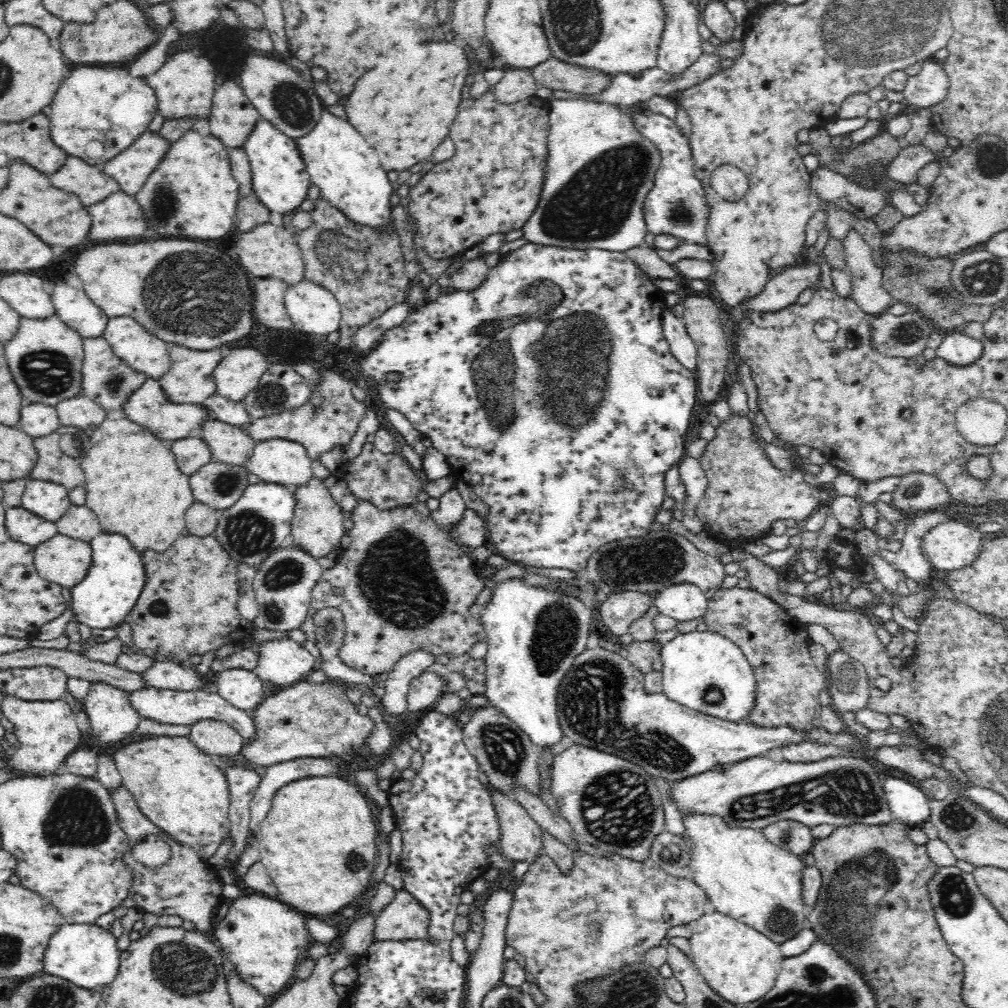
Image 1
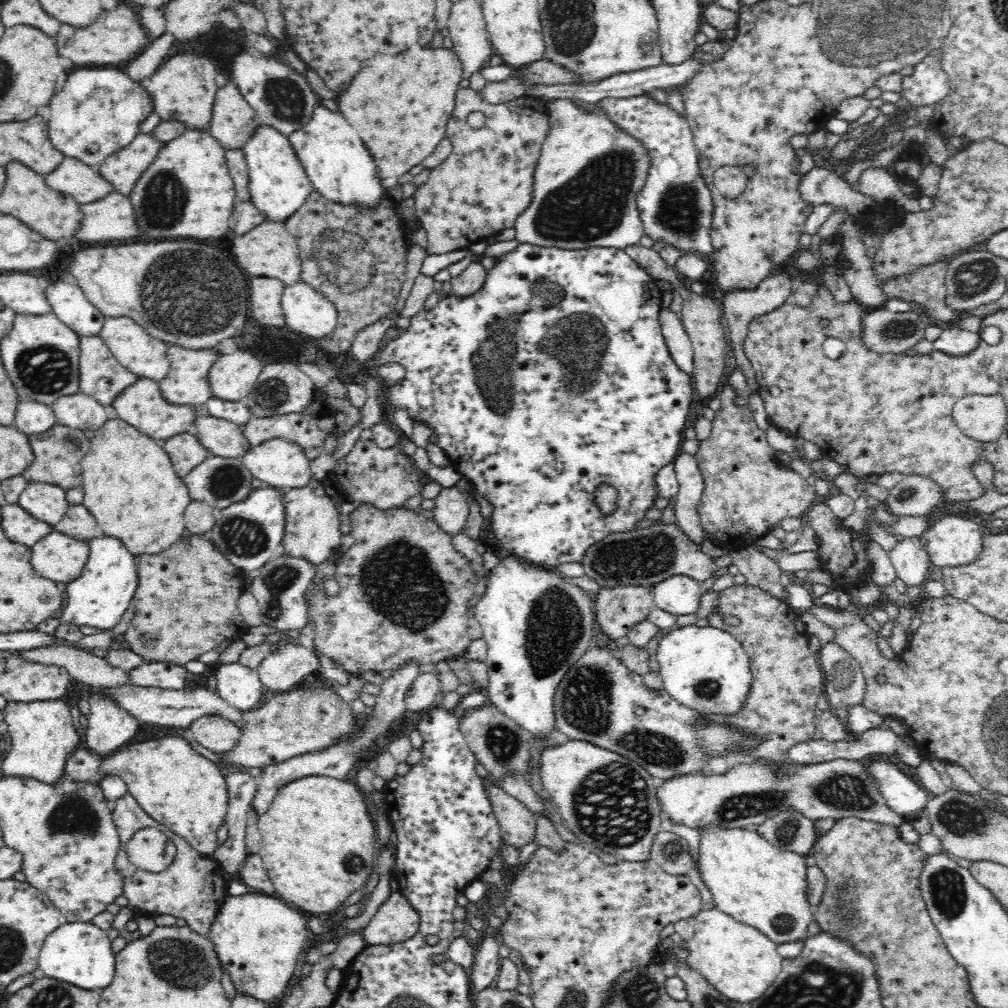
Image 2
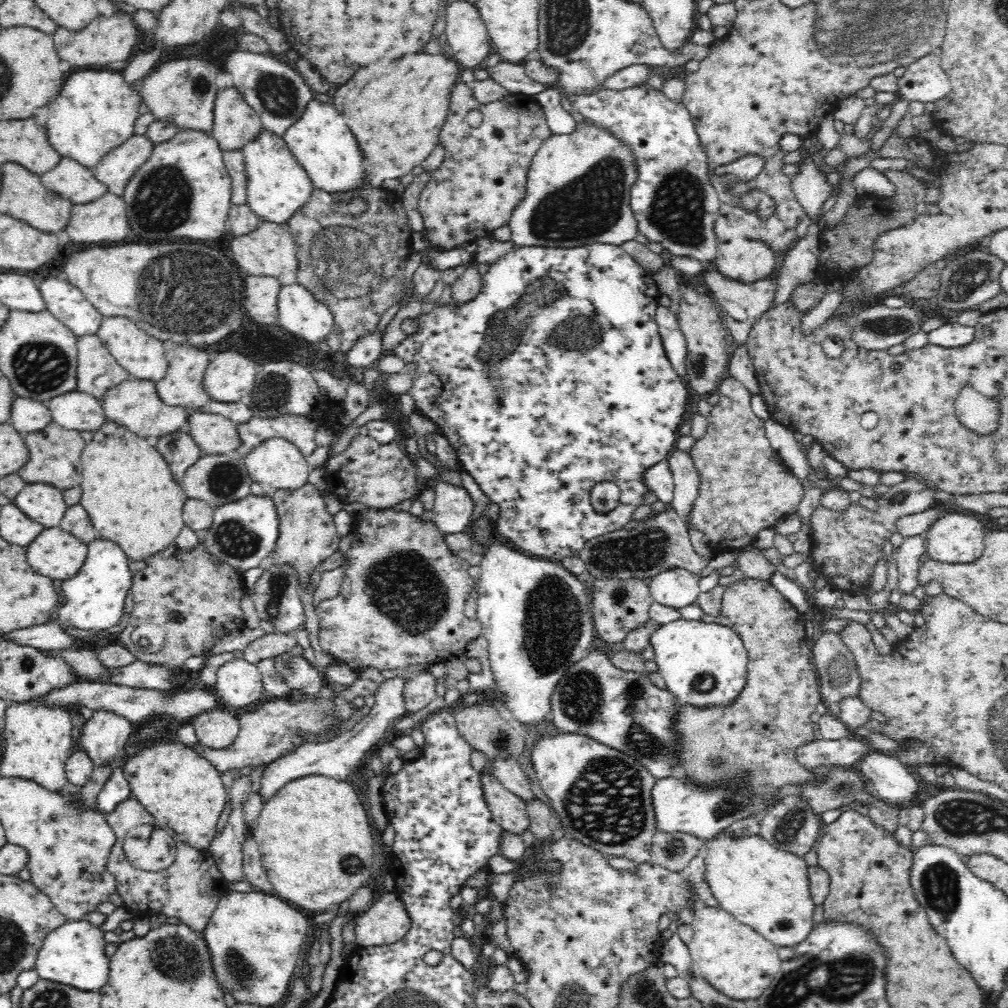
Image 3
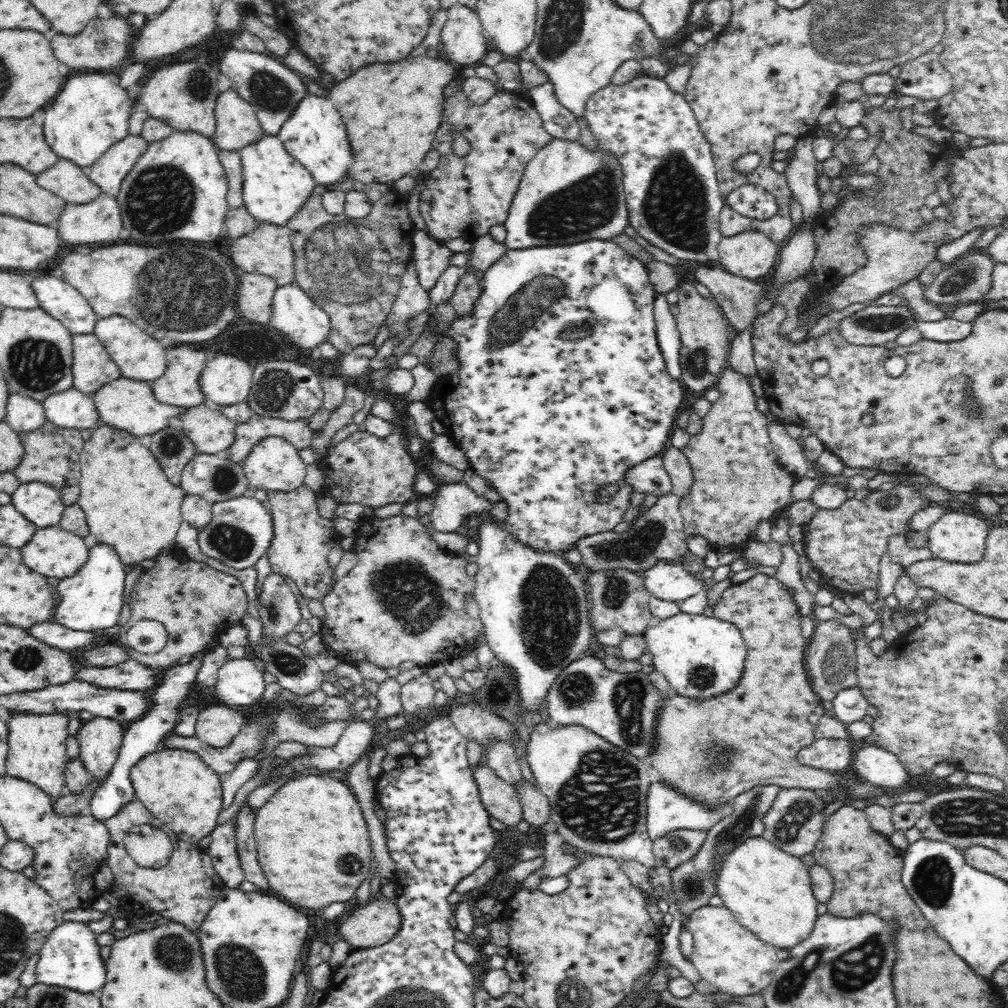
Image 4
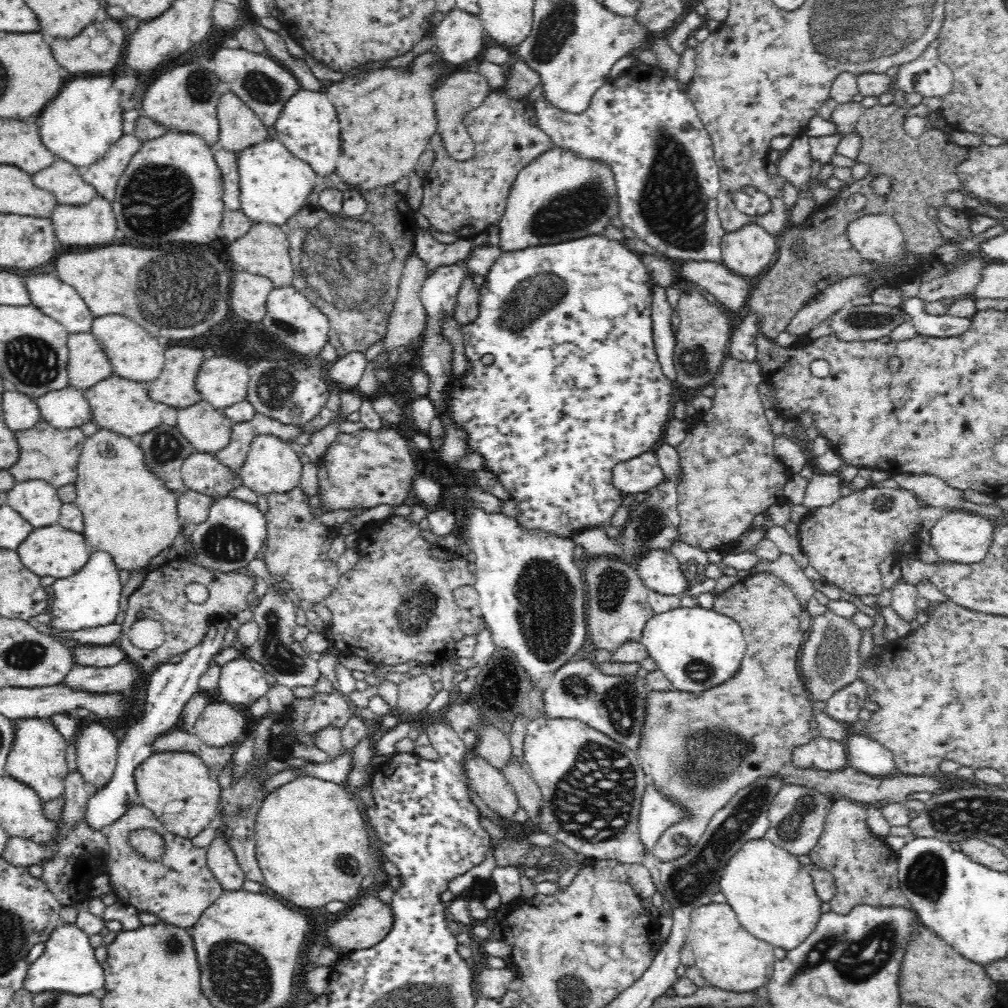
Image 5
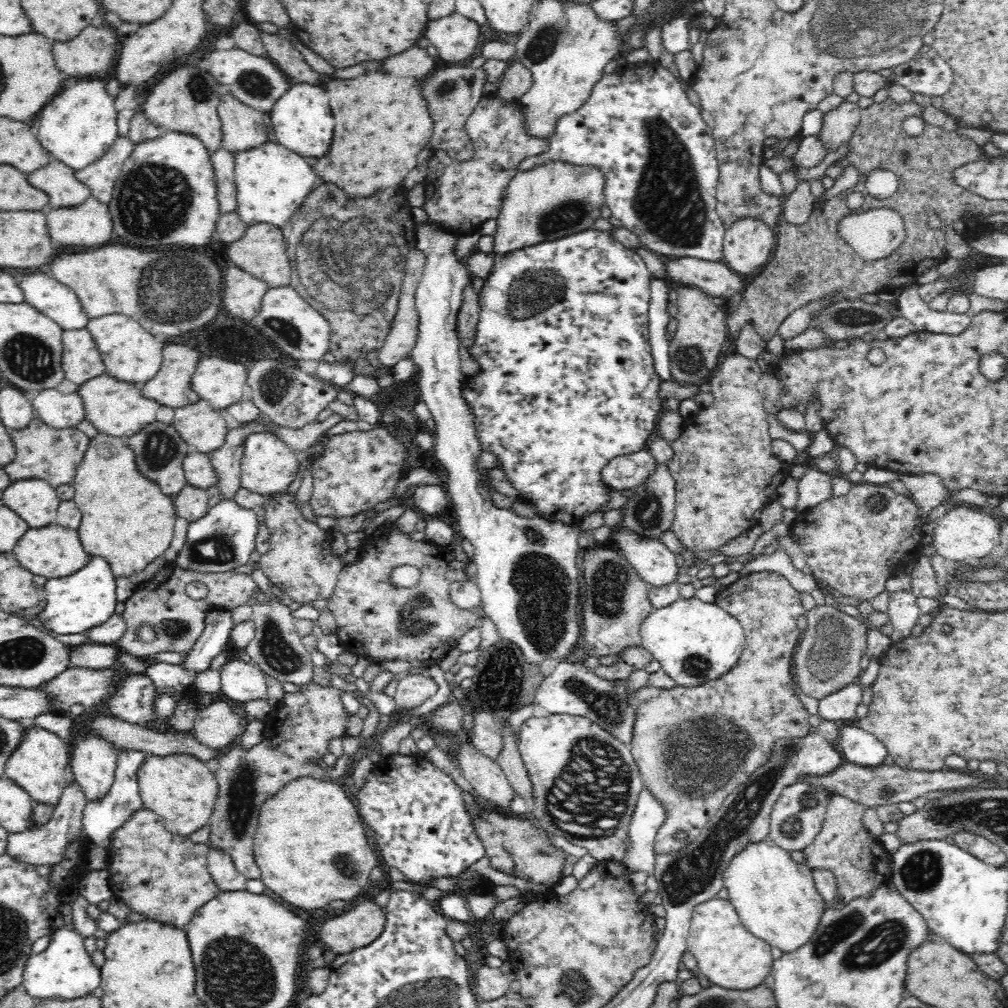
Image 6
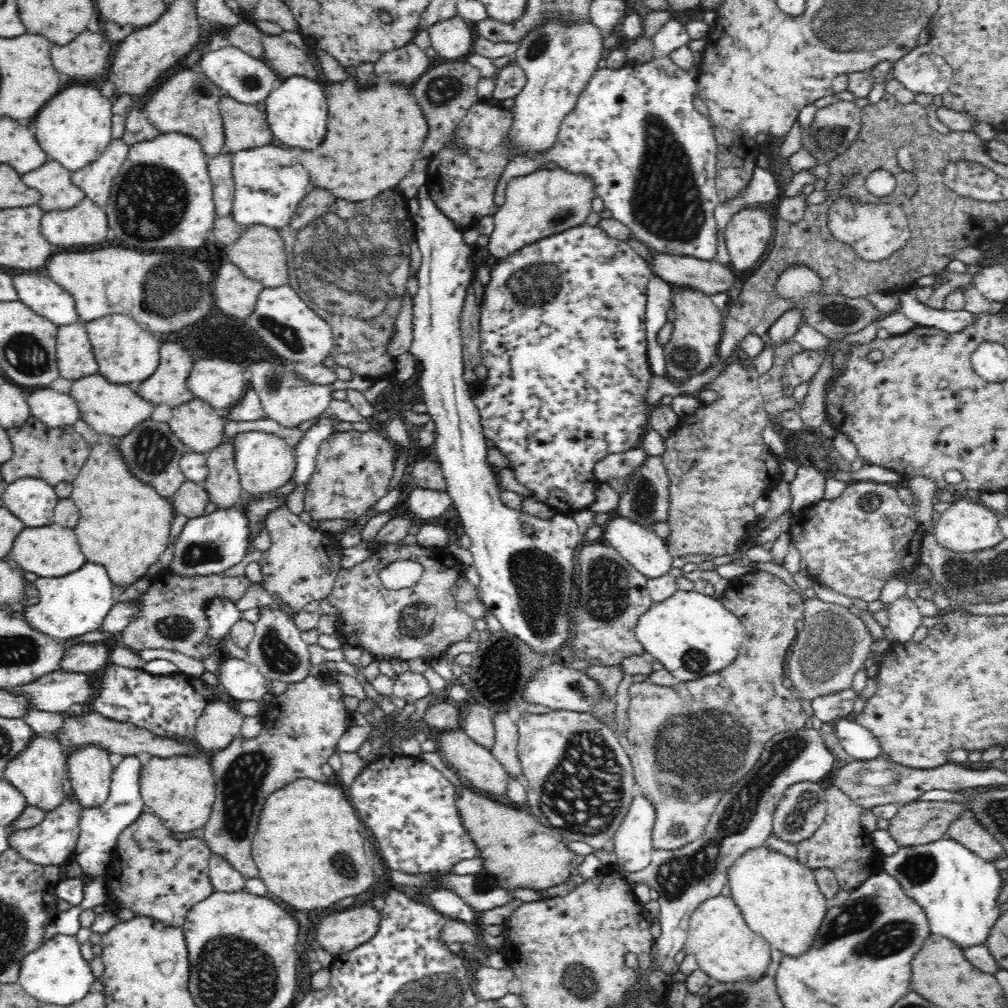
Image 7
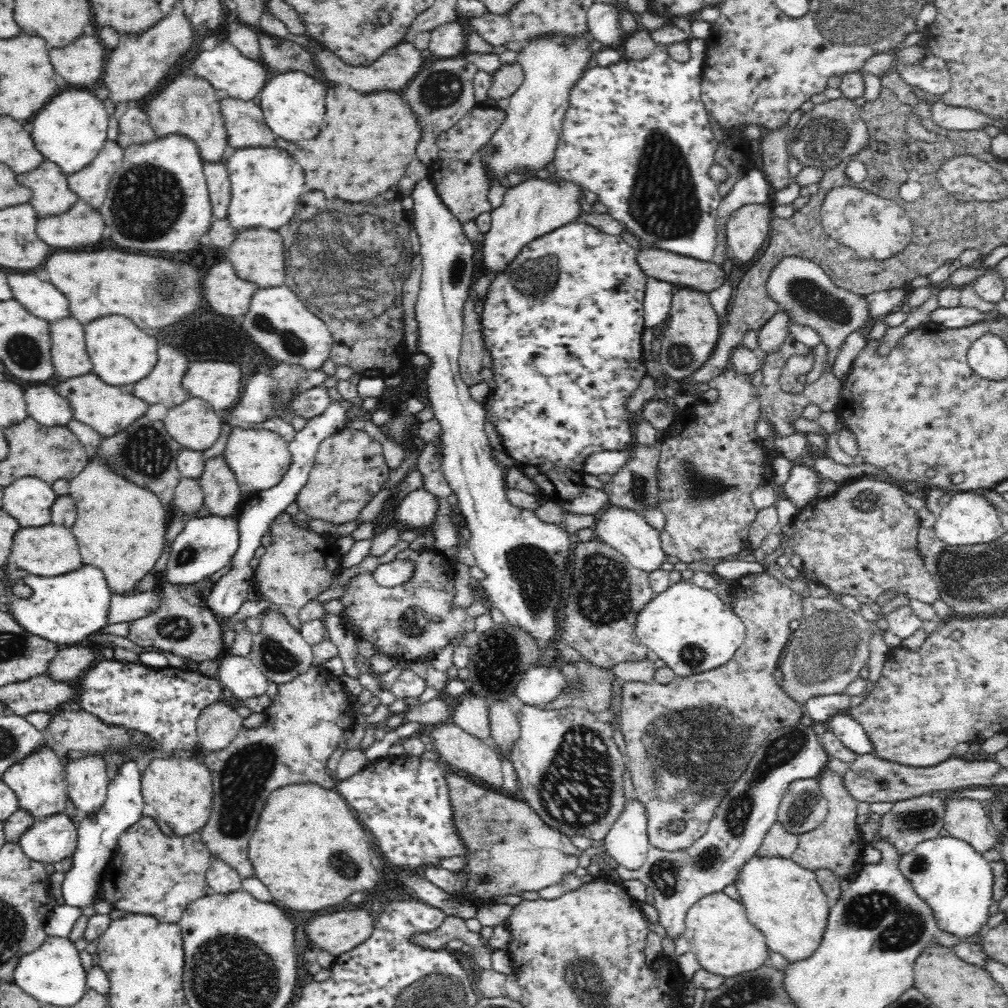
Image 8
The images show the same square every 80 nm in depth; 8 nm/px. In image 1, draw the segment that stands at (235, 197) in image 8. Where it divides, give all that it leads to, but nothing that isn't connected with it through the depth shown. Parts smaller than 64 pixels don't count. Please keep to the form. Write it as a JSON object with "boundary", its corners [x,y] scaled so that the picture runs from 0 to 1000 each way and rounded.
{"boundary":[[[258,117],[240,146],[248,160],[250,188],[258,201],[268,210],[280,213],[294,210],[304,198],[304,190],[310,180],[293,138],[284,135],[273,123]]]}

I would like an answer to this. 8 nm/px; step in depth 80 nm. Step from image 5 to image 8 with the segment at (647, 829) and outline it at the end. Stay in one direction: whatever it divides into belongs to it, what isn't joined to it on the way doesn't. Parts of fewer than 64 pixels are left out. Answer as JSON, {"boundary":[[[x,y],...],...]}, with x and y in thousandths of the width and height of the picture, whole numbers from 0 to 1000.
{"boundary":[[[629,792],[625,796],[621,797],[617,808],[611,813],[609,819],[603,823],[603,827],[599,829],[599,833],[597,833],[596,840],[596,847],[597,842],[601,842],[601,845],[614,857],[619,859],[619,861],[623,863],[634,863],[638,858],[639,855],[642,853],[642,847],[645,841],[644,833],[643,833],[643,826],[642,826],[642,819],[643,819],[643,809],[641,809],[641,801],[633,795],[633,793]]]}

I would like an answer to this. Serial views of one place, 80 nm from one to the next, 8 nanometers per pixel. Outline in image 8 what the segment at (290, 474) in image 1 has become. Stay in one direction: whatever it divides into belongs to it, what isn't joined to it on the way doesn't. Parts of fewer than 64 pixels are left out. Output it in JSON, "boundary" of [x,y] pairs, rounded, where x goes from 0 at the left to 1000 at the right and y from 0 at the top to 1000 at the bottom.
{"boundary":[[[244,422],[233,423],[225,435],[223,449],[224,459],[230,465],[230,470],[234,471],[236,481],[244,492],[255,491],[262,486],[274,482],[280,478],[280,474],[290,461],[290,452],[287,448],[287,439],[274,429],[268,427],[247,426]]]}

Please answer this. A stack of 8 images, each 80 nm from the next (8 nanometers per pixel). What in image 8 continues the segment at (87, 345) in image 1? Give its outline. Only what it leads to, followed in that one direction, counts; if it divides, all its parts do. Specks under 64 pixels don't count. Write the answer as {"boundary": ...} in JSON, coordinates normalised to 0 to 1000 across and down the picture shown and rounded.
{"boundary":[[[73,314],[50,319],[52,362],[56,372],[71,376],[91,370],[91,358],[85,348],[82,321]]]}

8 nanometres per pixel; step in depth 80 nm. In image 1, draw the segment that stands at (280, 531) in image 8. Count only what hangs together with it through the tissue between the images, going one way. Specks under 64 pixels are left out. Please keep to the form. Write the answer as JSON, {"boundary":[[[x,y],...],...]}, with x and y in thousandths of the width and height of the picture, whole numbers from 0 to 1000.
{"boundary":[[[311,472],[304,480],[291,486],[292,508],[289,519],[291,540],[313,555],[329,547],[336,547],[337,534],[344,530],[346,521],[341,514],[339,503],[331,496],[321,477]]]}

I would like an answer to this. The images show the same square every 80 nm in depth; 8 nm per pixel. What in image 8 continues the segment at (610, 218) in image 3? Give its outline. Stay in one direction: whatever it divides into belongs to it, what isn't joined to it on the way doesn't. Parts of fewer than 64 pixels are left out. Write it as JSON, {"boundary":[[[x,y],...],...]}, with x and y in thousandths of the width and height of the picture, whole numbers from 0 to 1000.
{"boundary":[[[534,174],[514,185],[503,185],[498,202],[487,210],[486,228],[480,231],[478,252],[483,270],[487,274],[498,270],[524,241],[556,224],[571,220],[578,210],[575,203],[578,188],[569,181],[549,181],[545,177],[534,177]]]}

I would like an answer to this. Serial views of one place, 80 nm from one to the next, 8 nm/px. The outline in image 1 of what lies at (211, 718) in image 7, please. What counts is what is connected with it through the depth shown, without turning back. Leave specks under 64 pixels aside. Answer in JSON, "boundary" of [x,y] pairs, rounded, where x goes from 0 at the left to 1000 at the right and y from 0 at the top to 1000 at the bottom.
{"boundary":[[[197,714],[189,719],[187,731],[205,749],[234,750],[243,734],[228,718],[219,714]]]}

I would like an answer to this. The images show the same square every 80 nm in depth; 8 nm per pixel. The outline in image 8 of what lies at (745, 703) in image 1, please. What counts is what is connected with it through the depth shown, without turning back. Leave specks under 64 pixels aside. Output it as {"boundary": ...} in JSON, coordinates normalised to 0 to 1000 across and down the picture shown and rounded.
{"boundary":[[[685,575],[666,578],[659,587],[651,589],[635,605],[630,628],[672,673],[706,666],[721,659],[741,633],[739,619],[727,603],[720,601],[709,585],[696,584]]]}

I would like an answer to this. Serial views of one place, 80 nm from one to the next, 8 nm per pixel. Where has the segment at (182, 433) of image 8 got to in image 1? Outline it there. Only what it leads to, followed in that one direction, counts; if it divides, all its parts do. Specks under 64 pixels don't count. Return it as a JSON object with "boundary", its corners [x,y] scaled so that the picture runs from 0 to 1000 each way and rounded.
{"boundary":[[[207,416],[195,430],[209,445],[210,458],[243,463],[255,438],[238,424]]]}

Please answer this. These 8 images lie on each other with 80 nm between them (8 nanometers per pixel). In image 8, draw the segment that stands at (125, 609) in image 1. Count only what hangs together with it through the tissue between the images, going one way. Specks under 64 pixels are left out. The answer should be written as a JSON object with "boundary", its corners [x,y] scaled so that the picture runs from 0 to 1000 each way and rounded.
{"boundary":[[[83,561],[67,569],[60,571],[30,570],[20,573],[28,579],[33,588],[27,594],[16,594],[9,601],[9,607],[20,621],[33,630],[38,630],[57,640],[73,640],[83,637],[93,627],[106,620],[111,586],[107,583],[105,572],[99,563]]]}

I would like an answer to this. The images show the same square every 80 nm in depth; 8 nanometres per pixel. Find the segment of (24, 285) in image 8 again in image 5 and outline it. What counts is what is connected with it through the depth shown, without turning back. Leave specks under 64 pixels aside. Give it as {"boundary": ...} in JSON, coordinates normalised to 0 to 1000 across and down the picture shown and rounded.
{"boundary":[[[34,272],[34,274],[25,276],[24,279],[26,279],[26,287],[28,287],[32,302],[38,305],[46,313],[51,313],[62,321],[68,331],[90,329],[91,317],[95,313],[87,308],[87,303],[80,294],[77,294],[77,289],[74,286],[62,280],[55,272],[54,274],[50,274],[50,272]]]}

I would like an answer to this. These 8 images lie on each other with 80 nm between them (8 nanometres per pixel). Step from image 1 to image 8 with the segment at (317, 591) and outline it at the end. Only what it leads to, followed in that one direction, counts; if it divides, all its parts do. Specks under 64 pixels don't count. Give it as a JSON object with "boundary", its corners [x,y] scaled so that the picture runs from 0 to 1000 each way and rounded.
{"boundary":[[[428,544],[415,547],[401,545],[394,554],[408,556],[415,562],[410,572],[397,581],[377,581],[370,567],[366,566],[346,575],[348,578],[344,579],[343,587],[336,593],[340,599],[337,611],[346,628],[361,631],[374,647],[401,651],[407,657],[409,653],[421,653],[444,641],[452,631],[470,625],[471,613],[463,610],[462,605],[448,603],[451,591],[448,574],[450,558],[440,558]]]}

